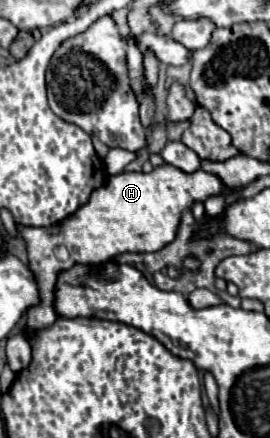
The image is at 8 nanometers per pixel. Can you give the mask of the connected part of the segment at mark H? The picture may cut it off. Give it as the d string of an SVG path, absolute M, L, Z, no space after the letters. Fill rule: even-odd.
M170 164L156 166L152 172L120 172L110 176L108 182L96 188L88 202L80 206L74 214L64 218L58 224L36 228L18 224L16 230L20 238L26 242L30 270L38 278L40 288L40 304L28 310L28 336L34 336L38 330L48 328L56 322L56 312L52 308L56 274L72 268L74 264L104 264L122 252L156 252L168 242L174 240L180 216L184 208L190 208L194 202L204 202L208 196L228 192L220 178L198 170L194 174L186 174ZM58 248L68 250L68 258L58 258Z

